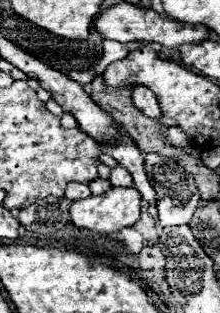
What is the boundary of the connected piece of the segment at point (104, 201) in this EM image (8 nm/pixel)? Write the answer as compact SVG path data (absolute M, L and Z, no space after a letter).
M111 187L103 195L91 195L87 199L73 201L69 213L77 227L99 233L115 233L139 221L141 195L133 187Z

